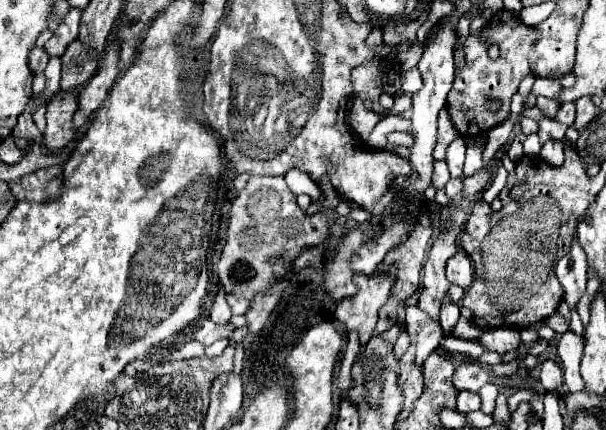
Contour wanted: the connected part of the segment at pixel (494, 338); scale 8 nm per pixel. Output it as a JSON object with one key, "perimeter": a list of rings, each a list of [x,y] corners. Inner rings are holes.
{"perimeter":[[[486,329],[480,335],[480,341],[490,351],[498,351],[498,353],[516,351],[520,345],[520,329]]]}

